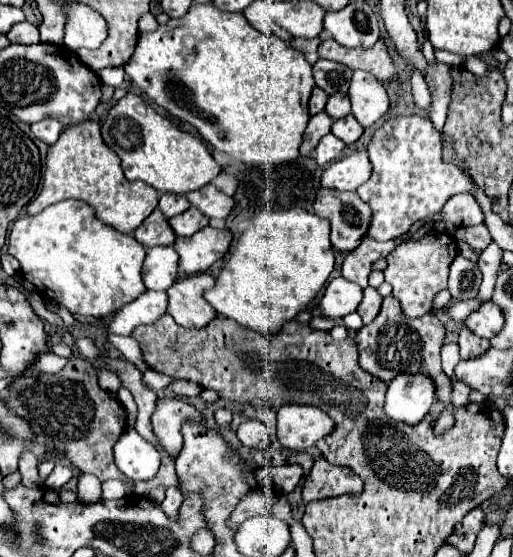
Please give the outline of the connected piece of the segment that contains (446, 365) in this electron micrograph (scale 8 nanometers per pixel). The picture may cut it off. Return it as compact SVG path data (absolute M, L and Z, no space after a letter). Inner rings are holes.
M445 344L441 348L441 358L443 358L443 372L453 378L453 368L459 362L459 346L457 344Z

